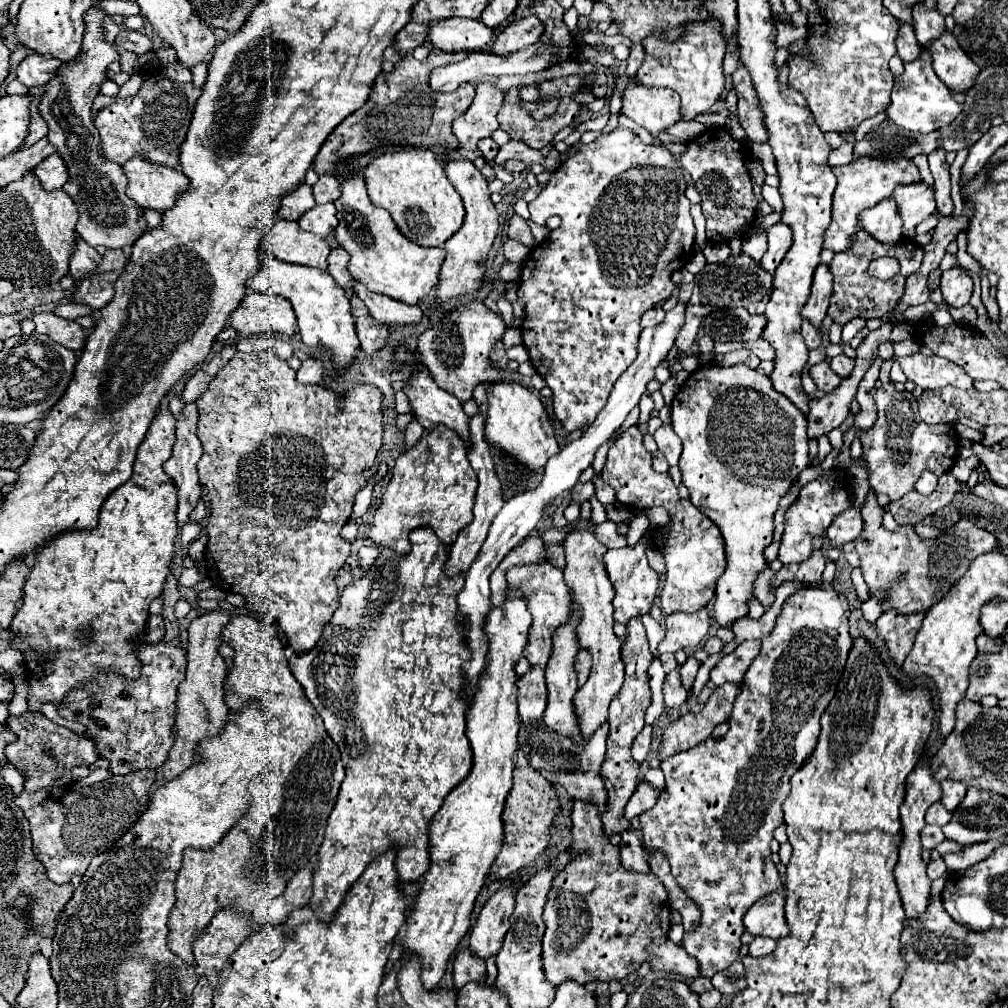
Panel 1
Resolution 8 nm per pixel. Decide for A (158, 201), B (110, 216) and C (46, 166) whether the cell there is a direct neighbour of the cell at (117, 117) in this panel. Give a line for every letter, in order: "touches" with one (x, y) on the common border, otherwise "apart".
A: touches (151, 161)
B: touches (100, 146)
C: apart

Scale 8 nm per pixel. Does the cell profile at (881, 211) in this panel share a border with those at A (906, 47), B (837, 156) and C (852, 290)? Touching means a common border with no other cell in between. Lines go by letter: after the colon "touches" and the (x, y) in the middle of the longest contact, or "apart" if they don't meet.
A: apart
B: apart
C: touches (878, 239)

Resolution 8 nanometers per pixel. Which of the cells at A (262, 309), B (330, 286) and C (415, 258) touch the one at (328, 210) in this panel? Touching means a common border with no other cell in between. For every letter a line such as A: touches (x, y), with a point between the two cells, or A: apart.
A: apart
B: apart
C: touches (336, 216)

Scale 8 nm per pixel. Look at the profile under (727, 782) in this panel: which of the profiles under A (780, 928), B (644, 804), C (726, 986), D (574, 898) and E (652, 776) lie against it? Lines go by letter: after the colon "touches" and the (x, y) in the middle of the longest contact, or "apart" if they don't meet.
A: touches (755, 902)
B: touches (652, 807)
C: touches (725, 968)
D: touches (692, 956)
E: touches (664, 778)

